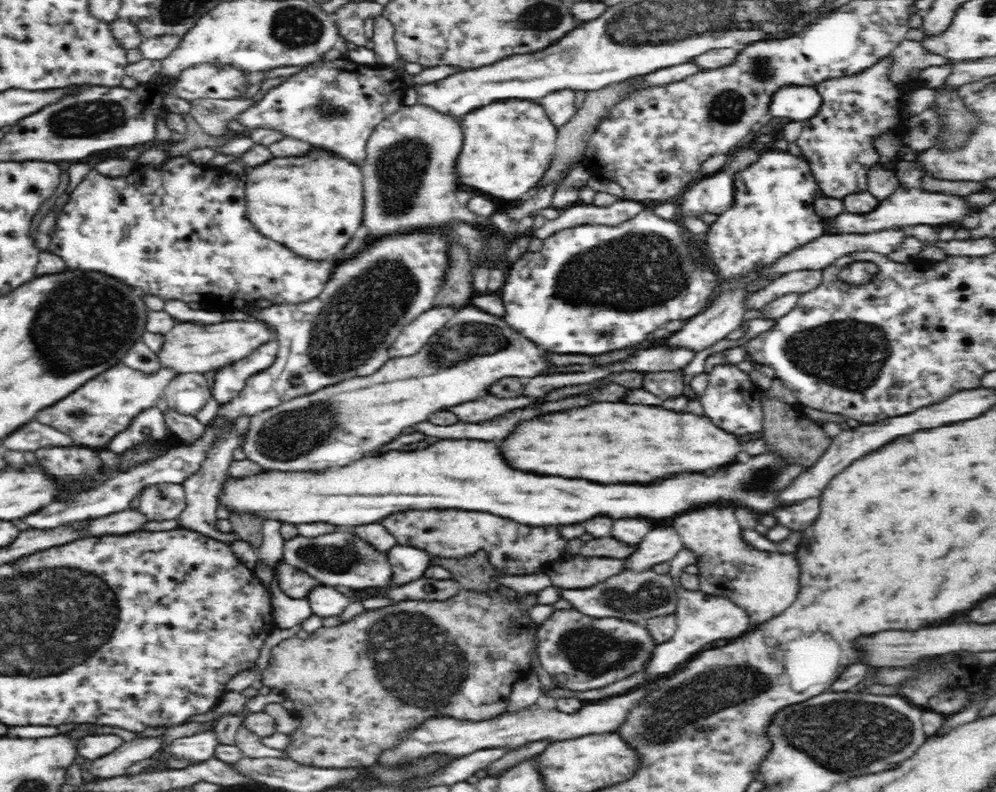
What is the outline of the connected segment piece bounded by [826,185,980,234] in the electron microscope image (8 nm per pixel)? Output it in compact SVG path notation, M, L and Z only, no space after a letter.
M899 185L896 190L888 197L880 201L878 208L860 216L860 214L848 214L843 212L832 220L827 220L826 224L834 224L832 228L826 228L826 234L872 234L872 232L882 232L882 230L905 230L908 227L920 224L936 227L937 225L952 223L954 220L960 222L960 218L974 214L980 210L969 210L963 198L958 196L948 196L940 193L931 193L921 187L904 187Z

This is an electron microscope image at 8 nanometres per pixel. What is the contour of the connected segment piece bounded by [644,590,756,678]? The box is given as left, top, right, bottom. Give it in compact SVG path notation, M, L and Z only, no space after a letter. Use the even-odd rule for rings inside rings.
M681 591L680 604L675 615L677 620L676 632L667 642L659 644L658 649L652 654L652 660L646 664L647 678L652 678L652 674L666 674L666 672L676 672L686 662L694 659L702 650L706 650L708 644L716 640L726 640L726 638L738 638L744 636L746 632L754 630L756 622L752 622L752 616L732 599L713 596L702 591Z

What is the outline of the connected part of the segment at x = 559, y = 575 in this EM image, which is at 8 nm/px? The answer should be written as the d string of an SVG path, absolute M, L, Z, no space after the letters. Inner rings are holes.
M574 556L566 562L556 562L548 572L552 585L561 590L596 586L626 569L625 558L584 558Z

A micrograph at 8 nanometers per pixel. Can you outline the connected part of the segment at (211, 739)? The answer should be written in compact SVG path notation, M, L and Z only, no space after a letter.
M202 730L198 734L174 740L166 750L174 750L176 758L190 758L190 760L206 760L214 756L216 748L216 732Z

